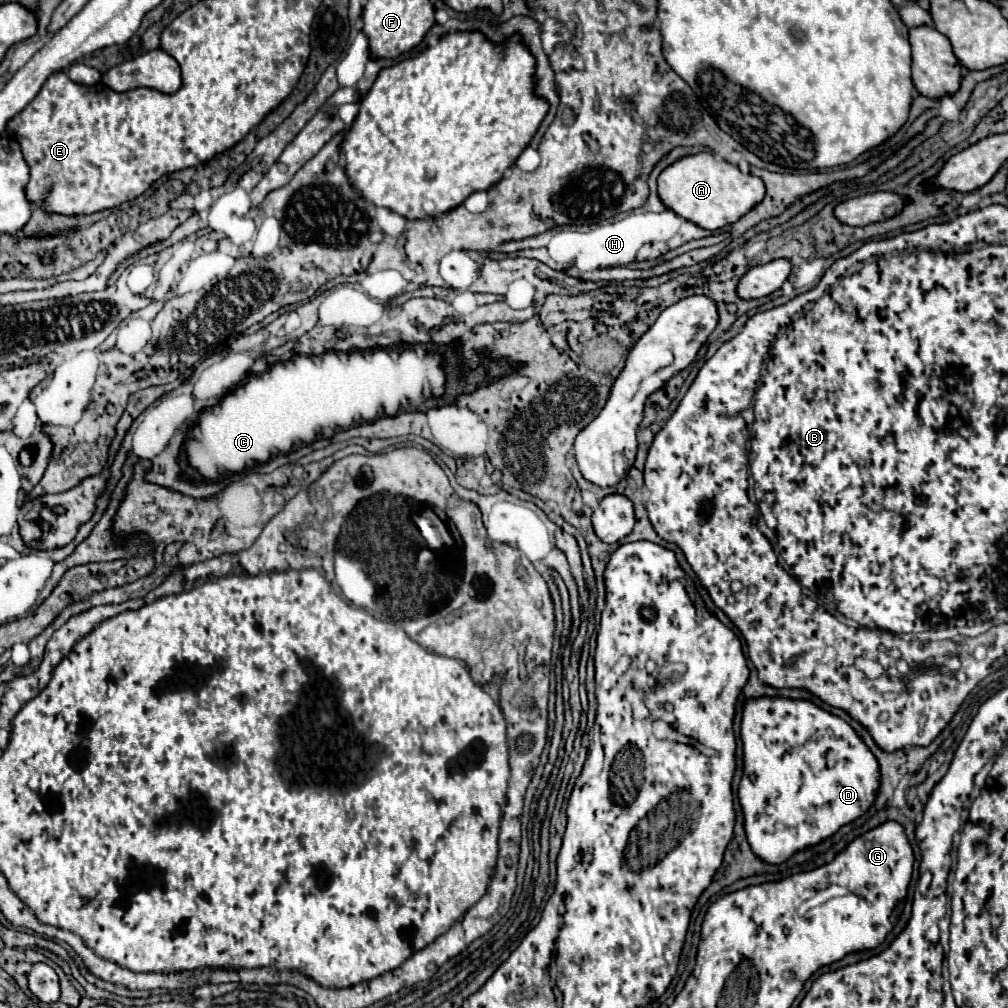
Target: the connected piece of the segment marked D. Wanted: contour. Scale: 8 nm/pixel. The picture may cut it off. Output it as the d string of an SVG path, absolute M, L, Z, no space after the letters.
M757 698L749 700L741 720L745 768L739 784L739 802L745 816L745 832L751 850L765 862L781 864L793 852L813 846L843 824L859 818L873 802L879 788L879 764L855 730L809 700Z

